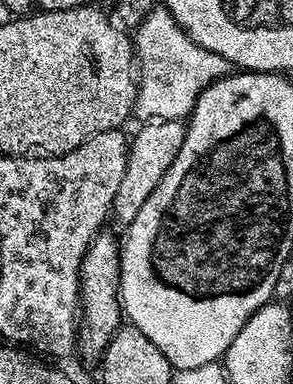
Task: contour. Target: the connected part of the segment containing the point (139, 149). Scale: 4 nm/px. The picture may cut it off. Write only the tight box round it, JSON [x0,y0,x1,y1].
[112,119,187,225]

